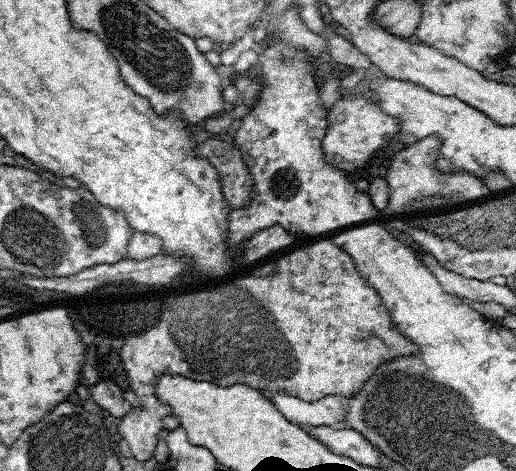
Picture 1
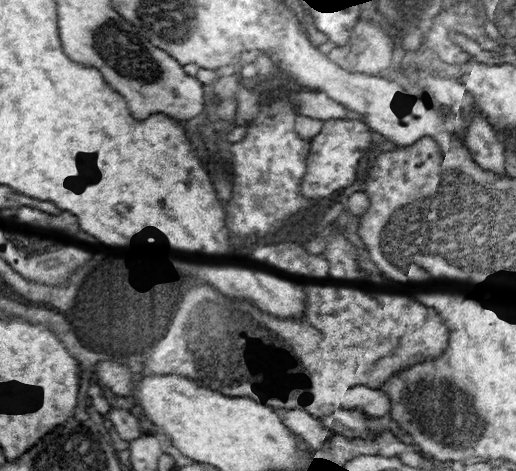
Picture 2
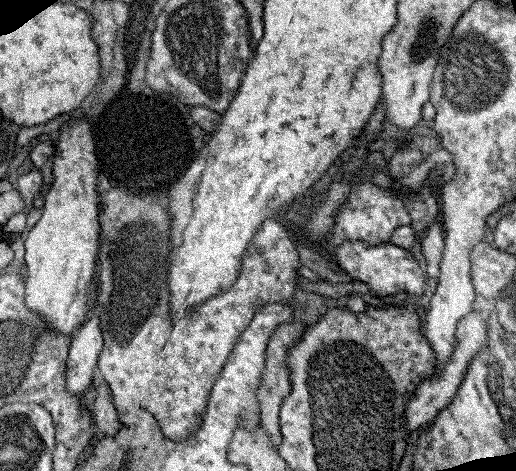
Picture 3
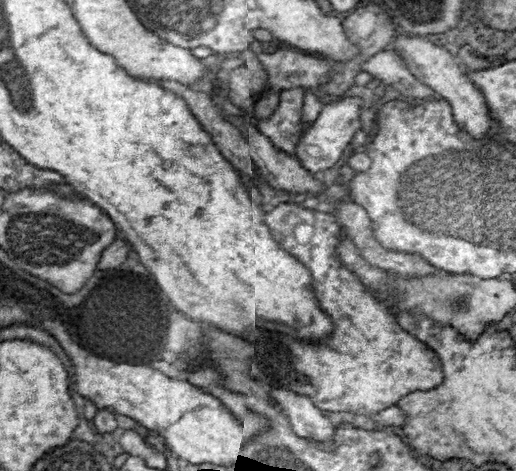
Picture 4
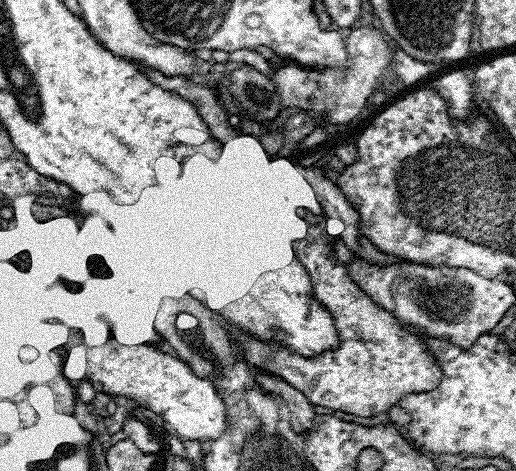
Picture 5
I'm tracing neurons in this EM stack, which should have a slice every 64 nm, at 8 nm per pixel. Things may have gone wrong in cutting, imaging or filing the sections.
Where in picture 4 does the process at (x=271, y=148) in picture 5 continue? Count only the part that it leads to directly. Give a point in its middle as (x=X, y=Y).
(x=267, y=106)

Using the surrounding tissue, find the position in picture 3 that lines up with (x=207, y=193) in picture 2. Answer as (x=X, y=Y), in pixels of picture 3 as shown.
(x=316, y=162)

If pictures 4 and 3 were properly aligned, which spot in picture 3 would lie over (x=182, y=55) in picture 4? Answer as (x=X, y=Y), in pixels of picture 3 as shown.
(x=419, y=94)

